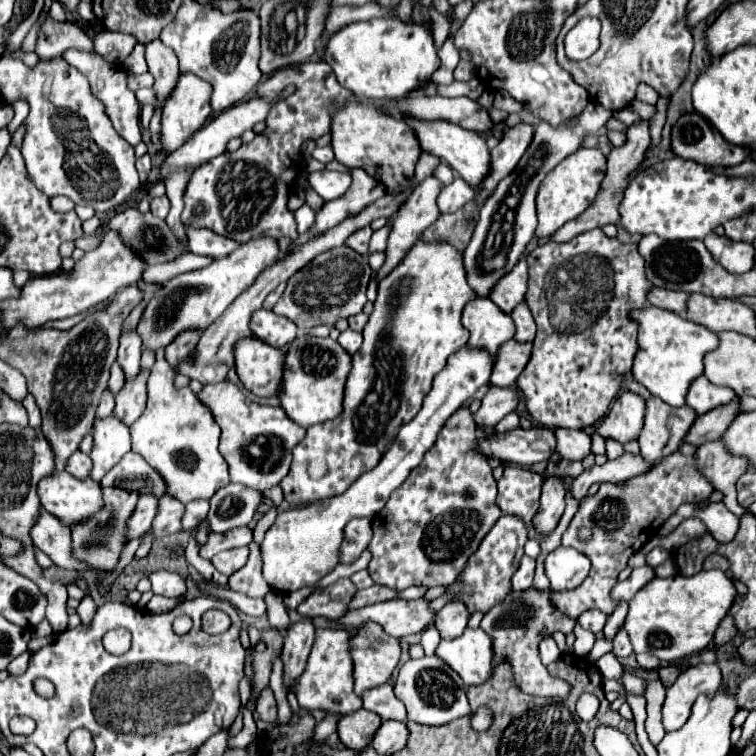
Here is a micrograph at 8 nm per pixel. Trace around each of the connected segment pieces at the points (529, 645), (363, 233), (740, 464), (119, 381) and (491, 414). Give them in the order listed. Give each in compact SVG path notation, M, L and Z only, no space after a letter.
M528 588L526 592L512 590L510 596L502 600L502 604L490 608L490 612L486 612L486 616L480 622L480 628L492 638L494 662L506 660L512 666L514 684L518 684L518 688L522 688L522 692L526 694L536 694L544 682L544 666L540 664L540 656L538 656L540 640L544 638L544 634L572 632L574 620L558 612L558 608L550 602L550 590Z
M362 228L362 230L354 232L354 234L350 236L350 240L346 240L346 246L354 248L354 250L360 252L360 254L366 254L366 252L368 252L370 236L372 236L372 228Z
M724 440L706 442L696 452L698 468L706 474L706 478L712 482L716 490L724 492L724 502L730 512L734 512L738 518L742 518L748 508L740 506L736 500L736 482L738 478L750 470L750 464L744 456L734 456Z
M118 364L112 366L112 372L110 372L110 380L108 380L108 390L112 394L118 394L122 390L122 384L124 384L124 374L122 374L122 368Z
M490 386L488 394L482 400L480 410L474 414L474 420L476 420L476 424L492 428L506 414L514 412L518 402L520 402L520 396L518 396L516 388L494 388L494 386Z

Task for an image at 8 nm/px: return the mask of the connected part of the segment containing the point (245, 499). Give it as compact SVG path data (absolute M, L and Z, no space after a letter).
M228 484L220 488L210 500L210 532L228 532L230 528L248 526L262 504L264 496L258 490L242 484Z

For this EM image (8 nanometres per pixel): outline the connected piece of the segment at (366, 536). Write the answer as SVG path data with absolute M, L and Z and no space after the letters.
M354 518L344 528L344 538L340 544L340 564L352 564L358 560L362 550L368 546L372 538L372 520L370 518Z

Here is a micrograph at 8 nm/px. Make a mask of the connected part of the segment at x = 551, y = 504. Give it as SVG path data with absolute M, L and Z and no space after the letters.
M550 476L542 486L540 508L534 516L534 530L538 536L548 536L556 526L564 512L564 486L558 476Z

